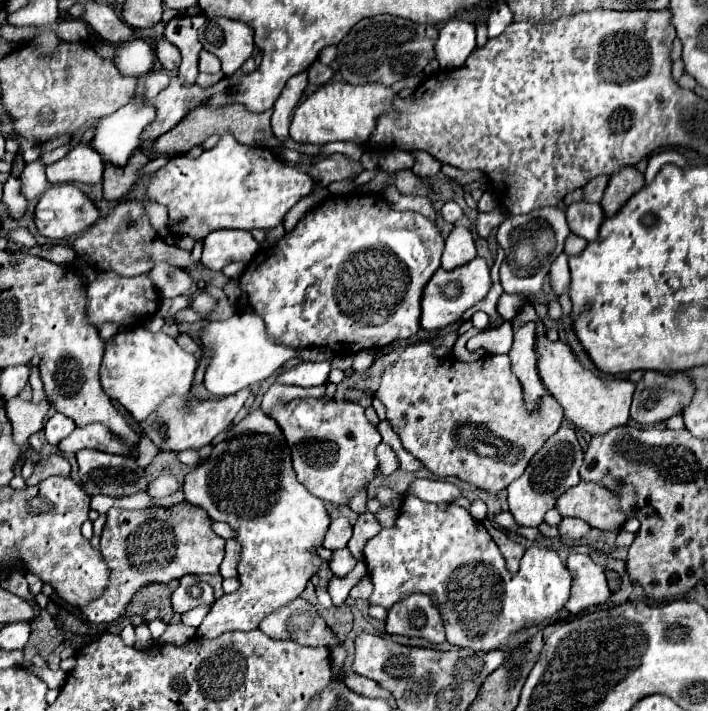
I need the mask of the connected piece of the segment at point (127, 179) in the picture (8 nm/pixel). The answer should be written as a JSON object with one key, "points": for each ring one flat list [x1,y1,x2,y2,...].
{"points":[[138,150,130,156,126,166,114,166,114,164,104,164,104,198,106,200,122,200,128,190,134,186,138,180,138,170,148,162,150,158]]}

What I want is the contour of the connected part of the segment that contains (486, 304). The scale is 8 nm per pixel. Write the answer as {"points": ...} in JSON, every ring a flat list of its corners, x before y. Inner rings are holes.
{"points":[[499,246,496,260,491,268,491,278,493,281,492,288,490,289,487,296,482,301,480,301,479,303,468,309,462,315,462,317,458,321,456,321,456,324,470,320,472,315,477,311,485,312,490,318,501,318,500,314,498,314,496,310,496,304,498,302,498,298,503,292,503,288,500,284,499,269,504,259,505,259,505,252]]}

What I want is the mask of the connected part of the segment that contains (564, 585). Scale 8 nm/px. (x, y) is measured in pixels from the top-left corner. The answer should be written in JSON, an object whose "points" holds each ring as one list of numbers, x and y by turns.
{"points":[[404,496,402,512,392,528,382,528,378,536,368,540,364,548,366,566,370,572,370,580,374,584,374,592,370,596,370,604,380,604,384,608,394,606,402,598,424,592,432,598,434,606,438,608,444,628,446,640,460,648,470,650,496,650,510,640,512,634,518,630,538,624,548,616,560,612,570,596,570,574,558,554,552,548,538,548,530,546,520,560,520,568,512,574,506,564,504,556,500,554,496,542,488,534,482,522,474,520,468,510,456,504,430,504,422,502,414,496]]}

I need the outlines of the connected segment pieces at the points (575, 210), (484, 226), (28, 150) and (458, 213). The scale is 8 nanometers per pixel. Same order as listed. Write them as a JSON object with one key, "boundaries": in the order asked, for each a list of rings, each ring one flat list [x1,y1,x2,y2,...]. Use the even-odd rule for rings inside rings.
{"boundaries":[[[582,200,582,202,572,202,566,208,566,218,568,218,568,226,574,234,592,242,598,236,600,224,604,220,604,212,602,212,600,204,590,204,590,202]],[[492,210,488,214,480,212,478,214,478,220,476,220,476,232,480,238,487,239,488,234,492,228,498,228,498,224,504,222,504,214,500,210]],[[20,137,20,150,22,150,23,159,26,163,37,160,40,156,41,145,30,143,23,137]],[[446,202,444,206,442,206,442,216,444,216,444,220,446,222,458,222,462,216,464,216,464,212,462,212,462,208,456,204,456,202]]]}

